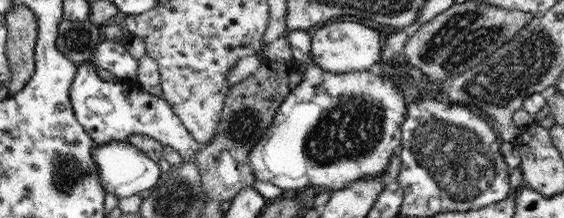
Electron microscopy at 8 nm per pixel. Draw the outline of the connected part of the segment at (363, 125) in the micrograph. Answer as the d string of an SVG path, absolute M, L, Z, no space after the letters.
M293 30L287 34L287 41L291 48L293 59L305 62L308 65L304 71L301 83L291 91L291 93L281 102L277 113L275 113L271 125L265 131L265 135L250 149L249 160L253 174L256 180L277 185L282 190L303 190L305 188L313 188L318 192L327 191L332 194L339 189L345 189L347 185L353 185L353 181L359 179L377 179L377 177L384 177L386 175L387 167L390 164L391 156L395 153L395 147L401 143L402 129L401 126L406 118L408 112L405 104L404 92L399 89L397 83L391 82L389 76L381 75L380 69L370 69L368 71L350 71L349 73L329 73L321 69L310 55L311 35L305 30Z

